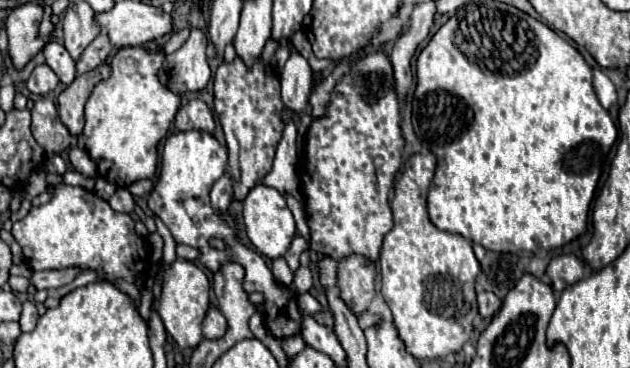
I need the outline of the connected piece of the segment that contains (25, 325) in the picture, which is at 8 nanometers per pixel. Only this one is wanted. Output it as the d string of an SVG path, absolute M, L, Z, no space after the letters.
M25 301L23 303L23 313L21 313L21 319L19 319L19 325L21 325L21 331L33 331L35 325L37 325L37 309L35 309L35 303L31 301Z

